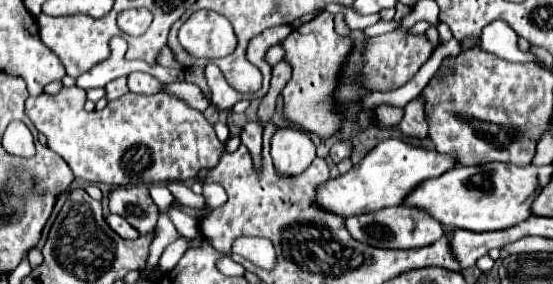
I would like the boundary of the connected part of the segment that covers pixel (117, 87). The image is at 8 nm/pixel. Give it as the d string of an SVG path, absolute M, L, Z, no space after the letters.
M122 76L122 78L116 78L116 80L112 80L112 82L108 82L104 90L106 90L106 96L104 96L104 98L106 98L108 102L112 102L112 100L116 100L116 98L124 96L126 92L130 92L124 76Z

